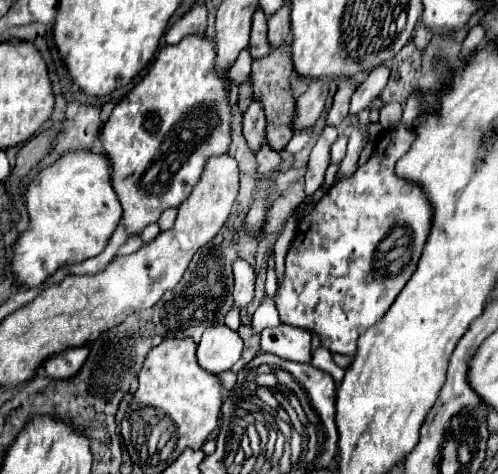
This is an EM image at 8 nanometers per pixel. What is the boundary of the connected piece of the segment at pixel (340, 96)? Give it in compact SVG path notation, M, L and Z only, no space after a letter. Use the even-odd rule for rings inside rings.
M352 78L342 80L342 86L338 88L338 92L334 96L332 108L330 108L328 118L326 118L328 126L338 126L348 116L348 102L350 102L350 96L352 96L354 90L356 90L356 82Z

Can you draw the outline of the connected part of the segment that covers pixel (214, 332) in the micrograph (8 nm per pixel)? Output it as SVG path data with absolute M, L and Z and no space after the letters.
M226 324L210 326L198 342L198 364L210 372L220 374L230 370L242 354L242 338Z

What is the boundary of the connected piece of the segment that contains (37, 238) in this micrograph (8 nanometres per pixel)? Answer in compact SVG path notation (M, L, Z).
M90 150L64 154L52 166L44 168L38 174L36 184L28 188L26 210L30 216L30 224L24 232L18 234L16 242L12 244L8 262L16 284L24 290L40 286L56 270L98 256L106 248L112 232L120 222L120 202L116 198L116 192L112 190L112 184L108 182L108 158L104 158L104 154L92 154Z

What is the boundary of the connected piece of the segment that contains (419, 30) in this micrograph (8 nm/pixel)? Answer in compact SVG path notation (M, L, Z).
M418 22L416 30L414 30L414 38L412 38L412 42L416 42L416 46L418 46L420 50L424 50L426 44L430 42L430 38L432 38L432 32L430 32L422 22Z

